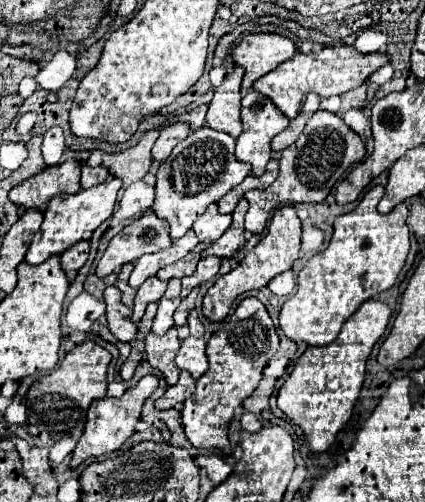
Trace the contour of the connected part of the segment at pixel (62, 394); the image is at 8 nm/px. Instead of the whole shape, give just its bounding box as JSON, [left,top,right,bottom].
[26,340,110,440]

